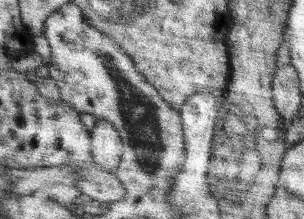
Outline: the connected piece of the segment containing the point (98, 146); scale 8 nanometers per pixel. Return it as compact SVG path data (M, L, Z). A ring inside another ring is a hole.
M101 119L97 120L89 133L94 163L102 170L115 173L125 146L119 137L119 132L109 120Z

